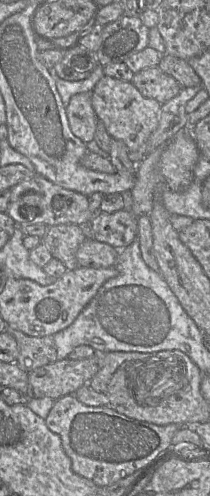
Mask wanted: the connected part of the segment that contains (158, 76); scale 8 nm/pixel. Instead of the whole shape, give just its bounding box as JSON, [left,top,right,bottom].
[131,67,181,104]

